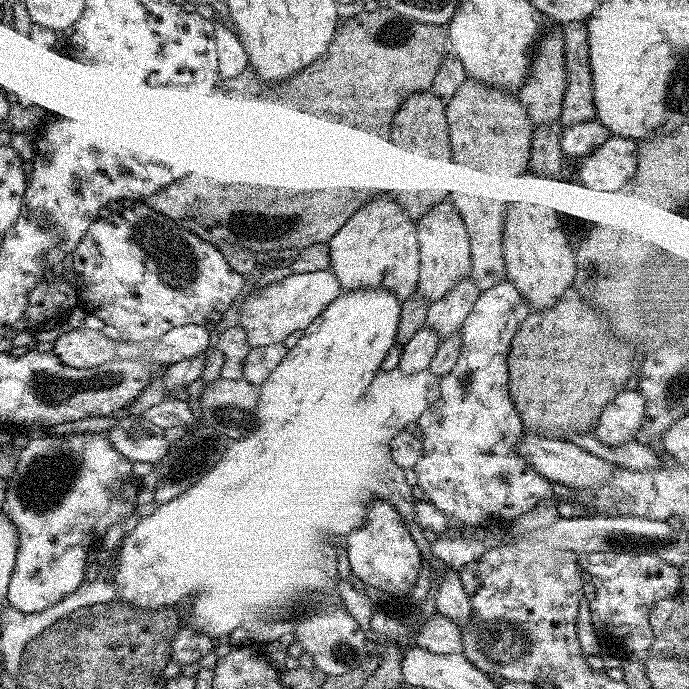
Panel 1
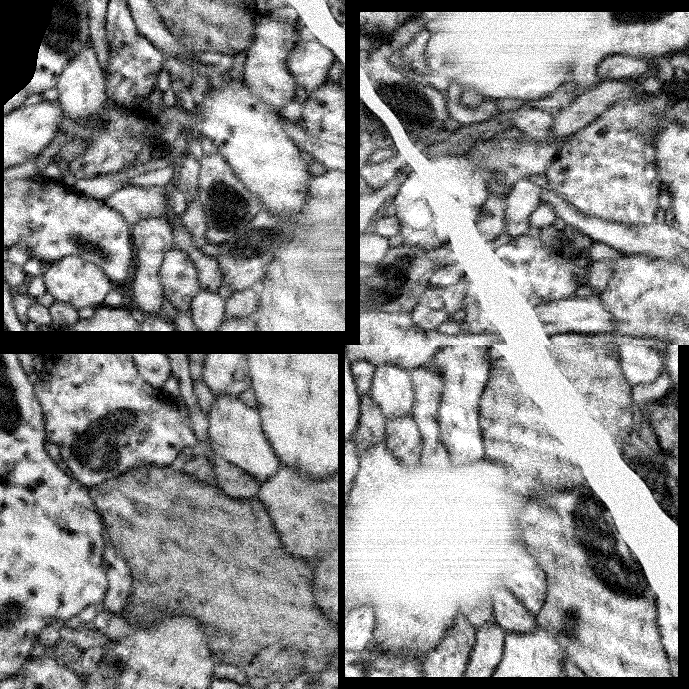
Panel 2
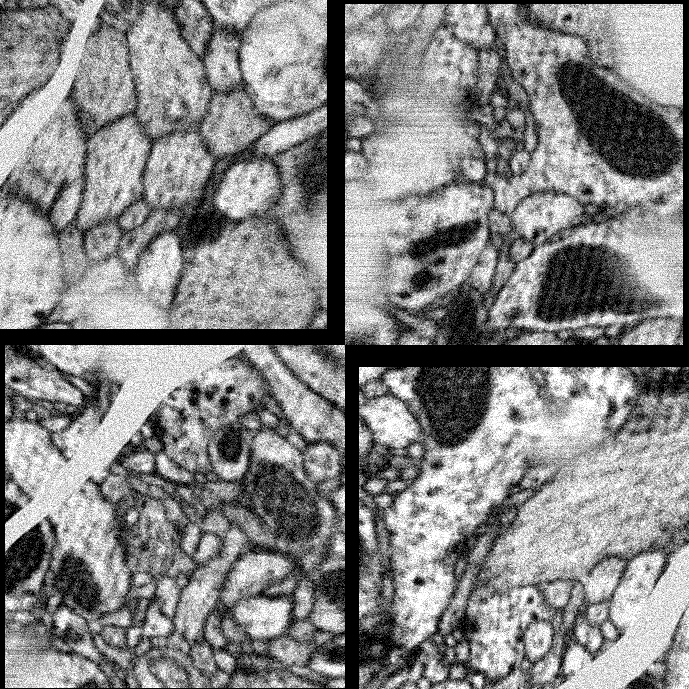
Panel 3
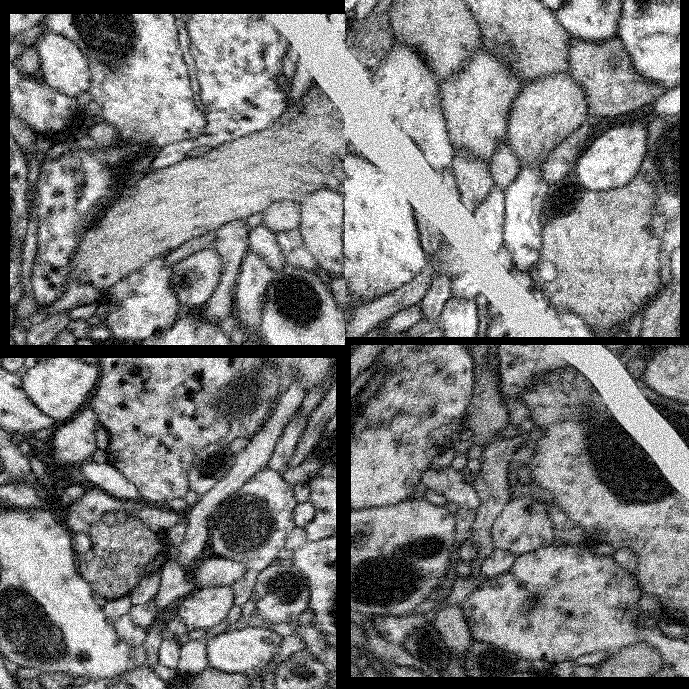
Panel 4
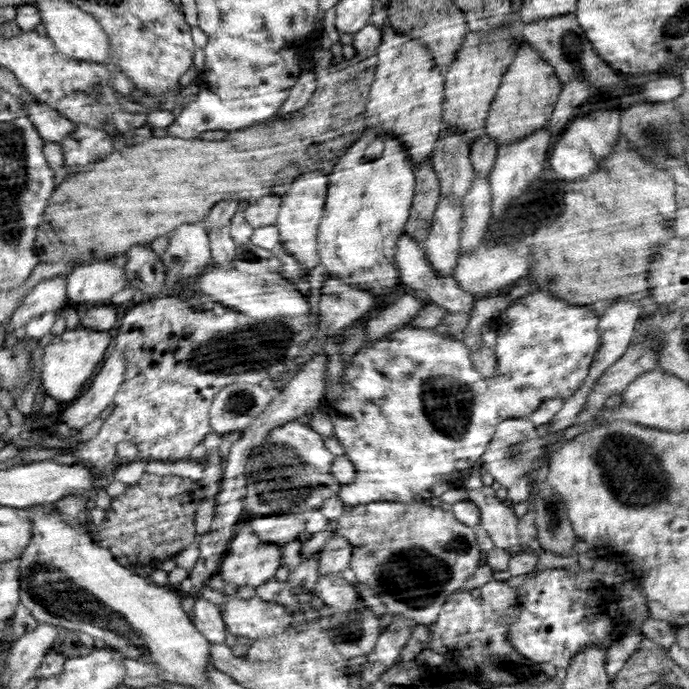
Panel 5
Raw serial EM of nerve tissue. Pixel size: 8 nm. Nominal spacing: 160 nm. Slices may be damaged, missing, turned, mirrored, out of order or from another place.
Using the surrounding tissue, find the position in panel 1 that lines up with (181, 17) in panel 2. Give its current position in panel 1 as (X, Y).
(90, 633)

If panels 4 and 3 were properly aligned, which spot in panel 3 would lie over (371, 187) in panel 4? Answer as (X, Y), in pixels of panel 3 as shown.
(27, 209)

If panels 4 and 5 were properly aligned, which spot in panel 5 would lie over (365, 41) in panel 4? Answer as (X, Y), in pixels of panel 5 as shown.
(372, 60)

